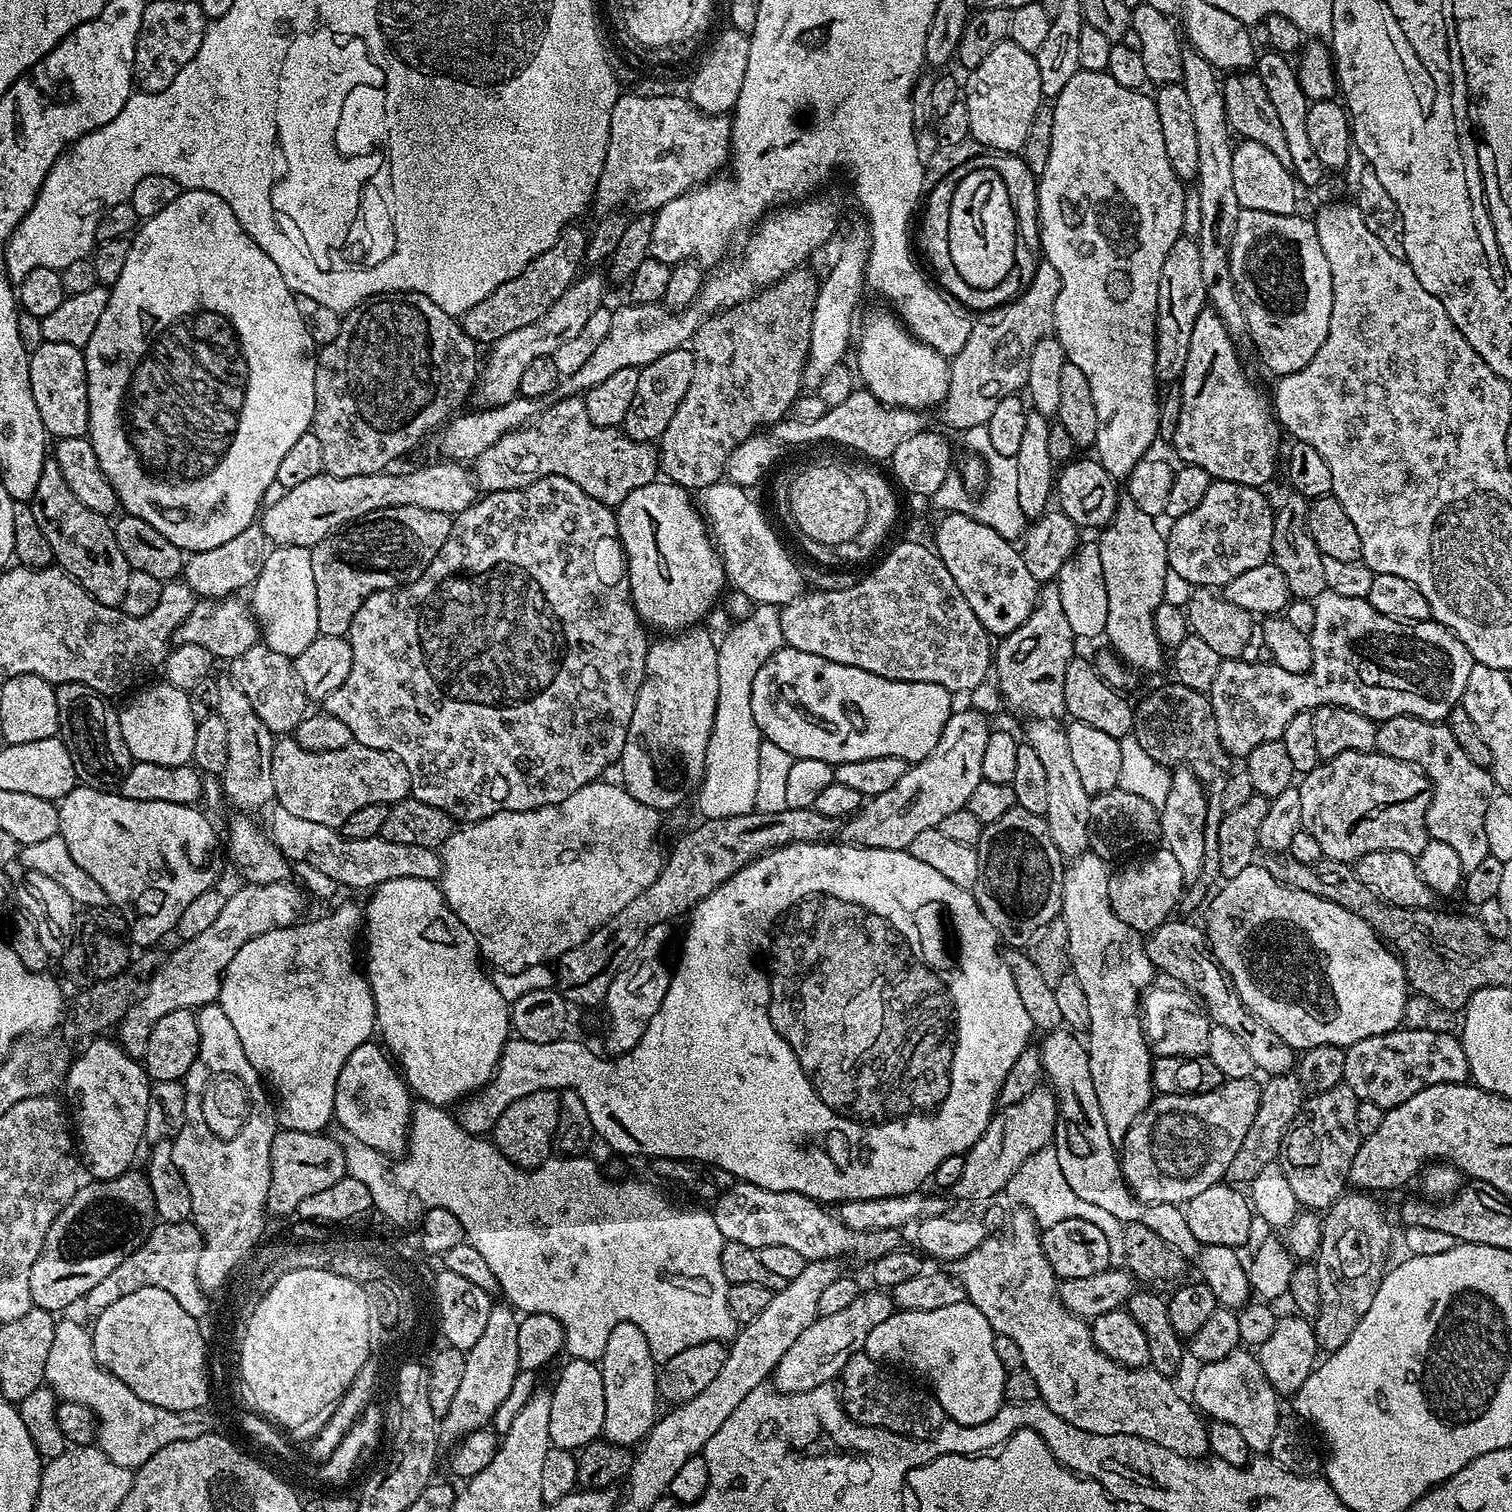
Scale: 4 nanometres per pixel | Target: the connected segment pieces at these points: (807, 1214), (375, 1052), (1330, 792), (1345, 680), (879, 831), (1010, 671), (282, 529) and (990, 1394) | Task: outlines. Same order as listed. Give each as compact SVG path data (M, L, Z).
M736 1182L723 1189L719 1195L716 1208L711 1209L712 1217L718 1222L718 1230L722 1230L725 1240L742 1242L742 1246L754 1249L762 1246L790 1246L798 1254L802 1254L805 1262L839 1261L840 1256L864 1252L871 1244L873 1253L876 1254L889 1252L898 1246L895 1231L880 1231L873 1236L867 1232L855 1232L840 1221L839 1215L832 1213L831 1216L821 1201L812 1200L797 1192L766 1190L762 1186Z
M369 1042L358 1046L358 1050L354 1050L346 1058L336 1078L334 1120L339 1127L354 1134L358 1142L366 1142L366 1146L378 1150L381 1156L392 1158L399 1153L396 1152L399 1148L401 1151L405 1147L406 1129L410 1124L414 1100L408 1085L404 1083L403 1075L394 1067L389 1053L377 1044Z
M1375 750L1343 752L1317 764L1314 770L1303 773L1298 787L1302 798L1300 827L1314 834L1327 859L1355 862L1378 850L1398 850L1416 858L1429 842L1426 814L1432 801L1432 784L1425 772L1415 764L1384 756Z
M1330 591L1323 592L1321 596L1317 596L1314 603L1316 606L1316 625L1310 634L1312 667L1309 671L1291 672L1290 670L1282 670L1282 666L1278 666L1274 662L1260 664L1261 662L1257 662L1256 660L1220 661L1218 678L1214 678L1214 686L1210 693L1210 699L1212 709L1214 710L1216 725L1218 726L1218 738L1224 748L1229 750L1240 748L1240 756L1247 758L1250 754L1250 750L1254 750L1254 746L1262 746L1262 742L1281 739L1286 730L1286 725L1290 723L1290 718L1294 718L1294 714L1315 710L1324 704L1337 704L1343 708L1349 708L1377 722L1389 720L1395 716L1416 716L1419 720L1444 722L1451 717L1454 709L1463 701L1464 691L1470 682L1470 674L1472 673L1474 661L1468 647L1465 646L1449 628L1442 627L1442 625L1437 624L1433 619L1422 620L1419 624L1409 624L1402 620L1386 618L1386 614L1378 614L1378 610L1374 610L1374 606L1370 606L1370 602L1367 598L1342 598L1342 594L1334 594Z
M976 708L953 711L952 717L938 738L938 746L926 754L926 758L915 761L886 790L886 794L865 799L855 814L843 821L838 836L843 843L854 844L857 848L905 851L922 834L922 830L939 828L946 814L968 807L970 794L984 779L982 757L986 751L986 738L990 731L988 720Z
M1048 582L1039 589L1036 598L1036 609L1026 618L1018 630L1003 637L994 648L994 676L1000 679L1000 692L1004 700L1024 718L1034 720L1054 720L1065 715L1066 694L1062 694L1062 685L1066 683L1066 666L1073 659L1072 643L1074 637L1070 630L1070 622L1066 622L1066 613L1062 610L1062 598L1058 594L1055 583Z
M442 462L416 468L405 476L395 476L392 470L374 474L358 474L354 478L338 478L321 474L287 489L282 498L265 507L258 523L265 538L273 545L285 548L298 546L312 549L331 532L362 518L374 510L390 506L422 506L422 510L438 510L455 514L466 510L478 499L478 489L469 469L460 462Z
M965 1302L942 1306L942 1310L893 1311L886 1322L878 1322L866 1334L862 1351L881 1365L897 1364L925 1376L927 1387L951 1423L978 1426L978 1422L988 1422L1006 1403L1006 1369L994 1351L995 1337L982 1310Z

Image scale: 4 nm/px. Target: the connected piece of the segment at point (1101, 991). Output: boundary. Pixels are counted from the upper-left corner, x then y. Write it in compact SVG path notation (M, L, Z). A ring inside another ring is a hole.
M1091 850L1075 857L1064 869L1064 888L1061 896L1062 918L1070 934L1070 972L1078 978L1082 994L1086 994L1086 1006L1090 1006L1090 1022L1086 1029L1086 1047L1089 1056L1090 1076L1098 1105L1106 1122L1106 1130L1115 1142L1123 1141L1128 1127L1140 1116L1154 1098L1152 1065L1154 1053L1148 1047L1148 1037L1142 1023L1142 997L1153 983L1154 969L1141 933L1135 932L1110 906L1108 877L1110 868L1106 860Z

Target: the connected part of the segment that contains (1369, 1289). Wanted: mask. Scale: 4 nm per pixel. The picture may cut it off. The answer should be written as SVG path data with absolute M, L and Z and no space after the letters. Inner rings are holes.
M1348 1190L1343 1196L1339 1196L1322 1216L1320 1250L1314 1257L1318 1272L1318 1314L1314 1317L1314 1327L1317 1349L1328 1354L1346 1346L1346 1338L1350 1338L1350 1334L1358 1330L1358 1322L1366 1318L1366 1310L1370 1310L1370 1302L1374 1302L1374 1294L1389 1263L1388 1247L1392 1244L1392 1228L1384 1217L1383 1206L1376 1200L1379 1199L1375 1195L1363 1190Z

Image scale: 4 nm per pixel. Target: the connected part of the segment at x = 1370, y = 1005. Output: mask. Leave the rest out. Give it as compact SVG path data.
M1256 862L1246 866L1246 870L1227 877L1223 882L1224 885L1223 883L1219 885L1220 893L1217 896L1215 893L1206 905L1206 913L1208 912L1207 947L1216 963L1224 969L1228 979L1232 981L1232 986L1240 995L1245 1008L1249 1008L1267 1028L1274 1030L1274 1034L1278 1034L1293 1050L1307 1050L1323 1044L1333 1044L1347 1050L1354 1042L1362 1042L1362 1038L1394 1032L1404 1024L1404 1011L1410 995L1408 975L1404 972L1404 964L1395 951L1377 935L1375 928L1372 928L1361 916L1351 912L1346 906L1338 906L1338 902L1330 902L1318 894L1310 894L1306 890L1294 890L1278 882L1274 874L1270 874Z

